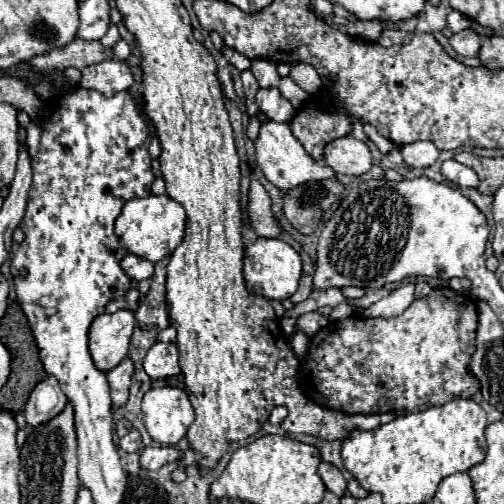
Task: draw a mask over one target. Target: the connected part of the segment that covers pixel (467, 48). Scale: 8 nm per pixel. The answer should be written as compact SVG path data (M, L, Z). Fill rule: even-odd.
M464 29L452 35L450 45L458 55L464 55L464 57L476 57L480 51L480 39L472 29Z

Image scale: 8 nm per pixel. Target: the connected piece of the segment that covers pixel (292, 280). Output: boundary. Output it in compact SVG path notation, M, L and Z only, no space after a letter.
M258 237L254 243L246 247L244 253L244 281L246 289L254 295L266 299L288 299L298 289L298 279L302 275L300 255L282 239L266 239Z

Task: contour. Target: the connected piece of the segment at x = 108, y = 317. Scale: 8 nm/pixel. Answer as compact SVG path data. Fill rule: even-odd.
M120 309L116 313L102 313L92 321L88 347L100 371L110 371L128 355L130 335L136 325L134 313L136 311Z

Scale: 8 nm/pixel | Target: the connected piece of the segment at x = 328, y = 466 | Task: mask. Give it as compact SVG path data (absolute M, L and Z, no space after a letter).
M320 461L318 465L318 475L322 477L326 489L330 489L334 495L342 497L344 491L346 491L346 479L344 475L338 471L338 467L334 467L332 463L326 463L326 461Z

